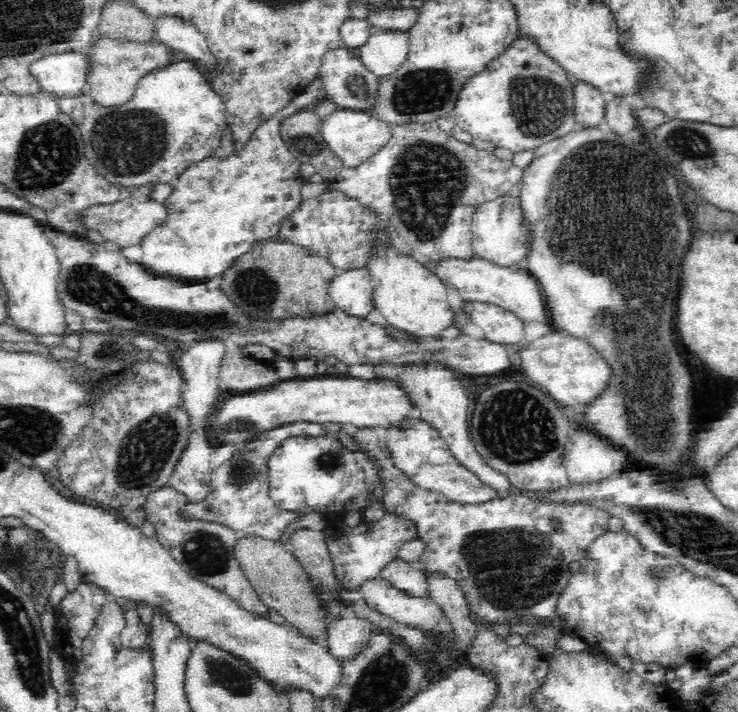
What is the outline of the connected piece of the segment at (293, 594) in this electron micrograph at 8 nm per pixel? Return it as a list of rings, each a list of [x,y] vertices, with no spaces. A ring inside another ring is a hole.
[[[239,534],[234,542],[234,552],[244,576],[247,576],[263,603],[284,616],[289,626],[310,638],[313,630],[326,632],[324,609],[320,607],[314,586],[309,584],[298,559],[285,545],[286,541],[280,539],[268,540],[255,534]]]

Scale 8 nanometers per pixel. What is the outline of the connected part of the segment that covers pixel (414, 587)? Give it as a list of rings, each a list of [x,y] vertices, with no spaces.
[[[395,557],[394,560],[388,561],[388,564],[384,564],[380,568],[380,576],[388,579],[394,588],[398,588],[410,596],[420,597],[428,593],[428,578],[418,569],[417,564],[414,562],[408,562],[407,560]]]

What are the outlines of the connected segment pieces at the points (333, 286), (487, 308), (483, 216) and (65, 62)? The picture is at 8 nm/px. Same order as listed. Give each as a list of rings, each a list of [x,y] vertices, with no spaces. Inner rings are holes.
[[[350,268],[338,271],[328,284],[328,295],[340,310],[354,316],[366,317],[375,308],[373,292],[375,286],[368,269]]]
[[[470,302],[470,320],[484,330],[484,336],[492,342],[514,344],[523,341],[524,322],[513,312],[497,304]]]
[[[504,195],[478,204],[471,220],[473,252],[475,256],[500,266],[524,266],[532,251],[531,220],[522,204],[521,195]]]
[[[80,51],[52,53],[28,64],[41,90],[59,97],[78,96],[85,89],[86,54]]]

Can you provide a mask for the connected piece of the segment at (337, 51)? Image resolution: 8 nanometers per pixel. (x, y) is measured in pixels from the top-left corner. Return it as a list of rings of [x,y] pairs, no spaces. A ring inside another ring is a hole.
[[[347,47],[334,48],[324,53],[323,63],[319,70],[322,91],[339,109],[368,111],[376,96],[376,74],[374,74],[358,56],[352,54]]]

